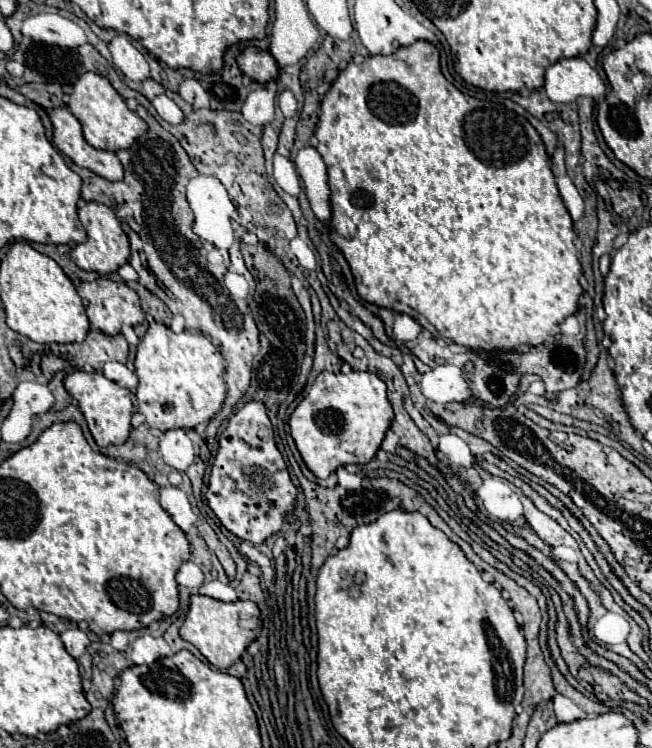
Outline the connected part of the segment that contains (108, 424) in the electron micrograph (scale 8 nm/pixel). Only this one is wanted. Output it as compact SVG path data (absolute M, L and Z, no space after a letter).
M74 370L66 374L64 378L66 392L78 402L80 412L84 414L88 428L96 440L98 446L110 446L110 444L122 444L130 434L130 418L132 418L132 394L126 388L120 388L116 382L108 380L100 372L84 372Z

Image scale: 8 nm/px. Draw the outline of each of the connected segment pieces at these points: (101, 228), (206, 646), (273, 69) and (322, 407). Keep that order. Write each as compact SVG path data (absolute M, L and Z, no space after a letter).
M84 202L78 208L78 216L80 222L88 234L88 240L84 244L74 246L71 250L70 256L78 268L82 270L94 270L98 274L110 274L116 272L122 264L128 262L130 258L130 242L126 232L122 230L120 220L116 218L116 214L102 202Z
M194 594L190 598L190 610L186 614L186 620L180 628L180 636L190 644L194 644L212 666L226 670L236 660L240 660L248 644L256 640L258 630L260 630L260 610L254 602L250 600L220 602L202 594Z
M248 46L238 54L238 66L246 76L262 84L274 80L278 74L278 64L274 62L274 56L268 50L260 50L254 46Z
M352 370L348 374L322 372L306 398L292 412L288 424L294 444L310 472L318 478L328 478L338 466L370 462L376 456L392 418L394 414L386 398L386 384L372 372Z

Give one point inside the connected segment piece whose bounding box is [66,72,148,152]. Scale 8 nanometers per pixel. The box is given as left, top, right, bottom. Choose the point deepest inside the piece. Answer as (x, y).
(108, 124)

